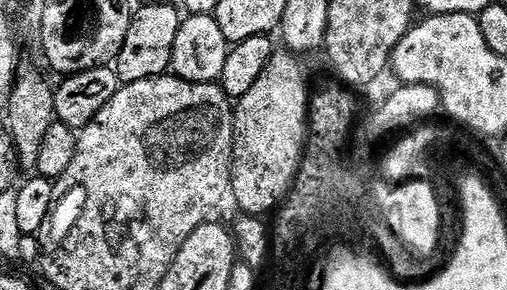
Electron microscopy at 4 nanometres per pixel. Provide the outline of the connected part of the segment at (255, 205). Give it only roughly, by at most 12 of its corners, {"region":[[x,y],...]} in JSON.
{"region":[[275,49],[235,105],[230,194],[265,217],[287,199],[310,87]]}

